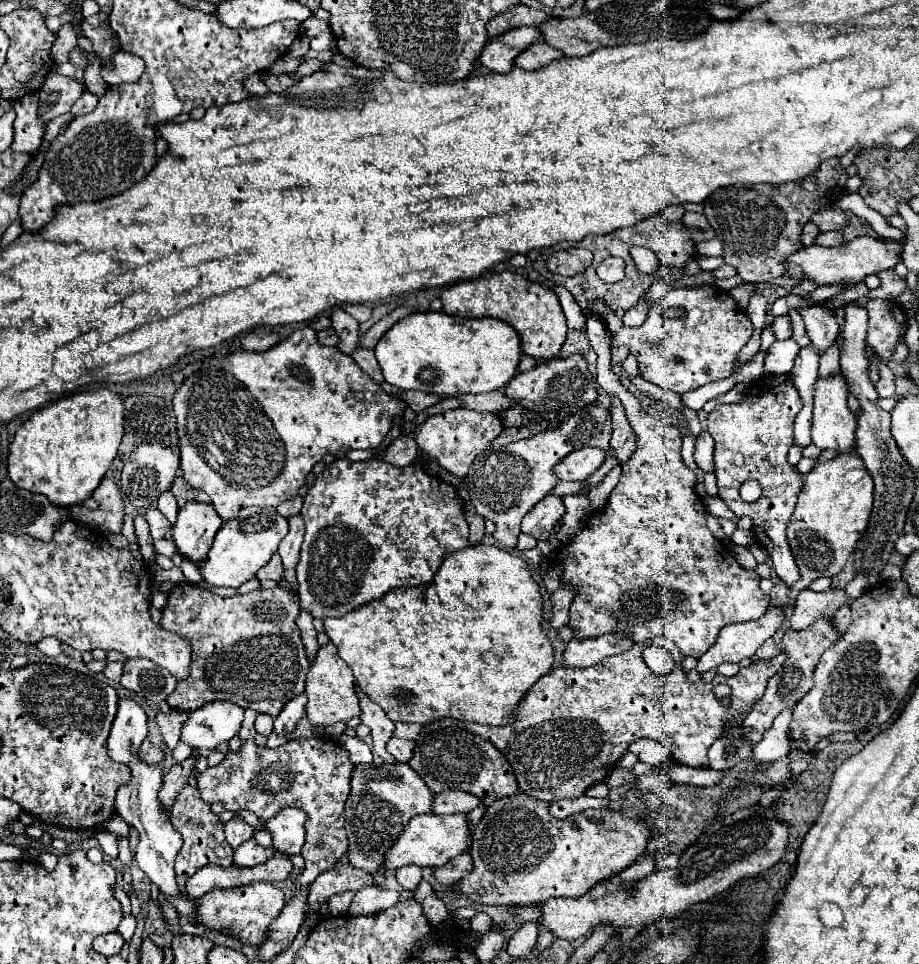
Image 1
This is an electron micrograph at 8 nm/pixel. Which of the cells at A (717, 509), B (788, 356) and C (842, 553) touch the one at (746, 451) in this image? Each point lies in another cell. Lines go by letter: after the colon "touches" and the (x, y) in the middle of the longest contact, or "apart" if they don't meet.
A: touches (727, 506)
B: touches (776, 375)
C: touches (787, 536)

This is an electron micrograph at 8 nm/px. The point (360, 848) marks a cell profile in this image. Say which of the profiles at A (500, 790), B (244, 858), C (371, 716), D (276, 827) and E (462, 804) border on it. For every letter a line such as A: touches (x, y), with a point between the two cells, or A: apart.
A: touches (421, 777)
B: apart
C: touches (385, 760)
D: apart
E: touches (431, 802)

